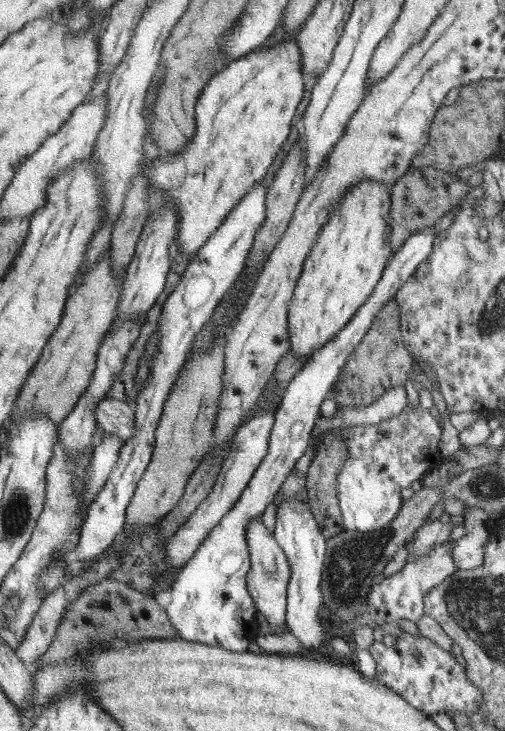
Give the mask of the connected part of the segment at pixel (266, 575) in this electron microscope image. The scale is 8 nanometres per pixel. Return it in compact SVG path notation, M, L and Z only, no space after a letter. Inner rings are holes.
M254 517L248 523L248 548L251 554L251 570L247 575L247 585L255 599L256 608L266 617L272 628L272 635L282 635L286 627L286 598L287 586L290 582L290 565L286 559L284 549L274 540L274 533L270 532L260 517Z

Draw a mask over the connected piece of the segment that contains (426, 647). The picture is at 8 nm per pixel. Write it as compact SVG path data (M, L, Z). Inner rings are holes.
M402 632L400 636L396 636L396 642L393 646L388 647L382 641L374 640L368 651L376 661L374 678L384 683L388 688L395 690L404 700L421 711L428 712L428 714L441 712L449 714L452 711L464 714L478 711L478 707L482 703L480 688L476 688L476 684L472 684L472 680L468 680L466 668L461 666L444 648L434 644L430 638L426 638L422 634L412 635Z

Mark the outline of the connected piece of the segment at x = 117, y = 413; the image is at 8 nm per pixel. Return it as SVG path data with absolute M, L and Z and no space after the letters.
M106 396L98 402L94 410L97 425L101 433L118 434L127 442L136 432L136 415L134 408L126 402L110 399Z

